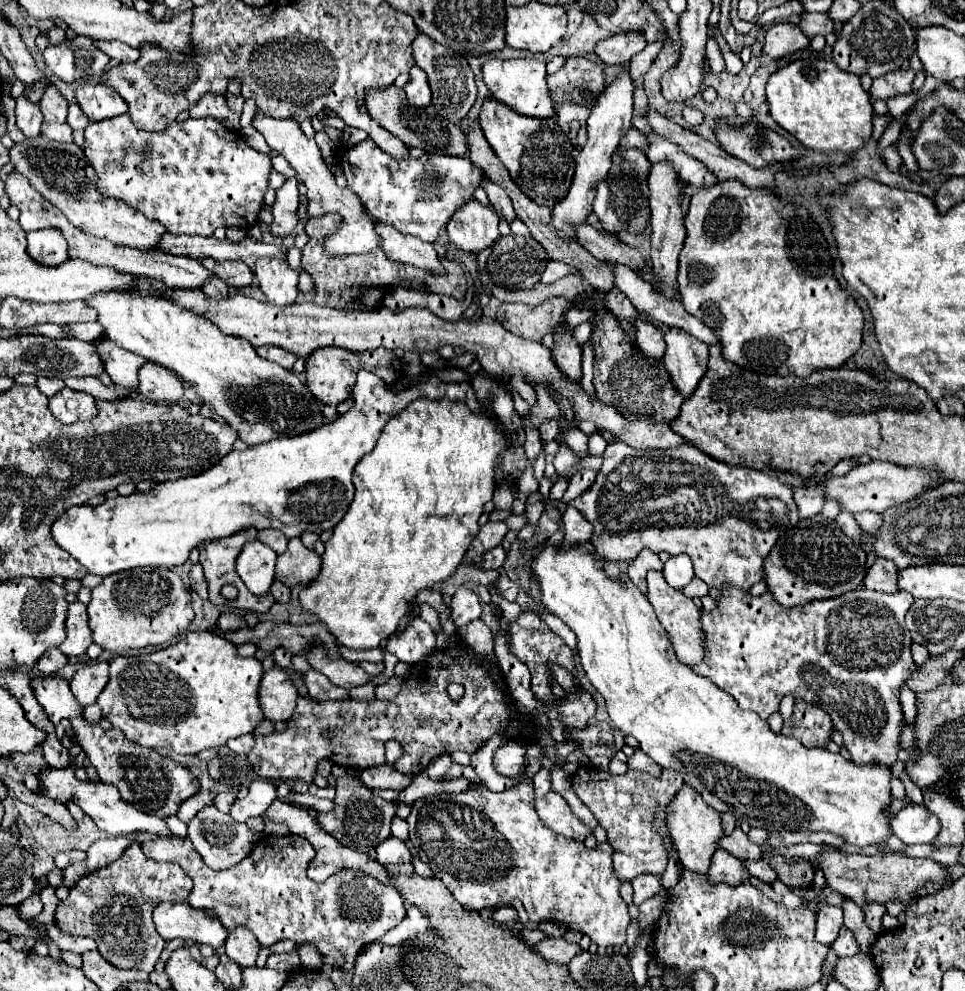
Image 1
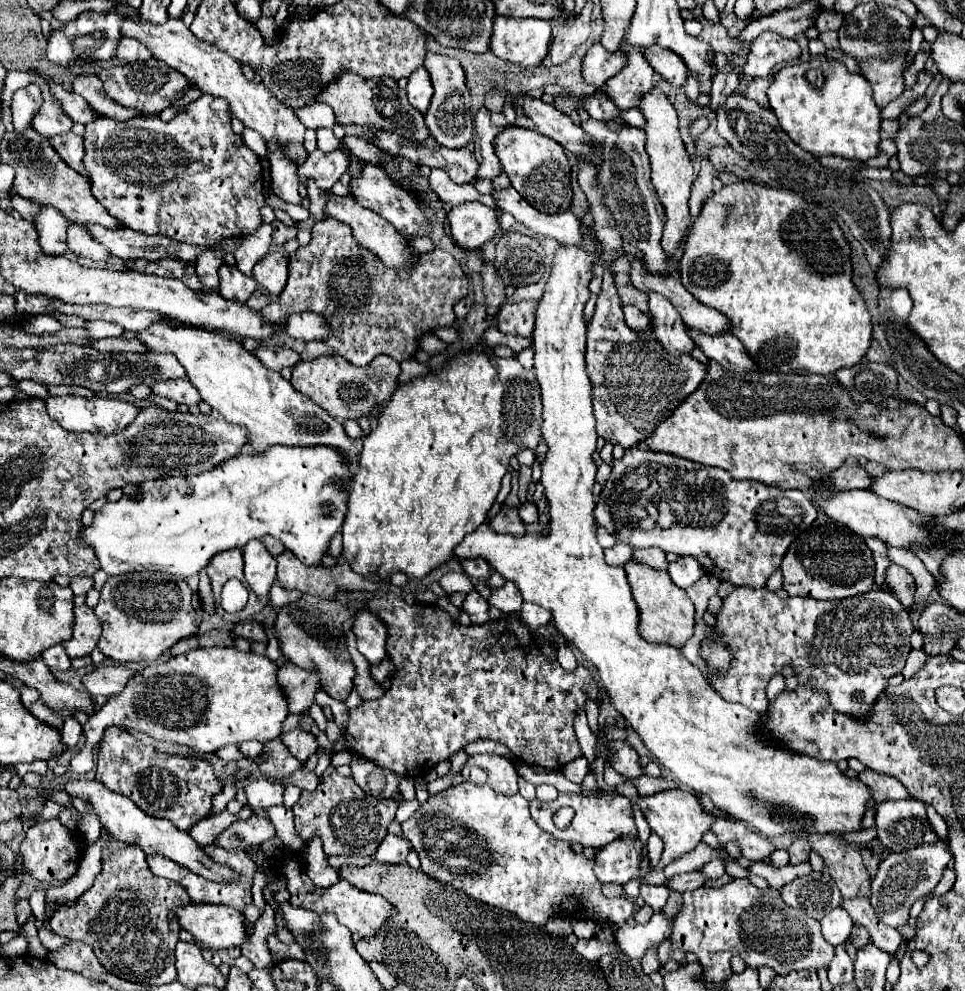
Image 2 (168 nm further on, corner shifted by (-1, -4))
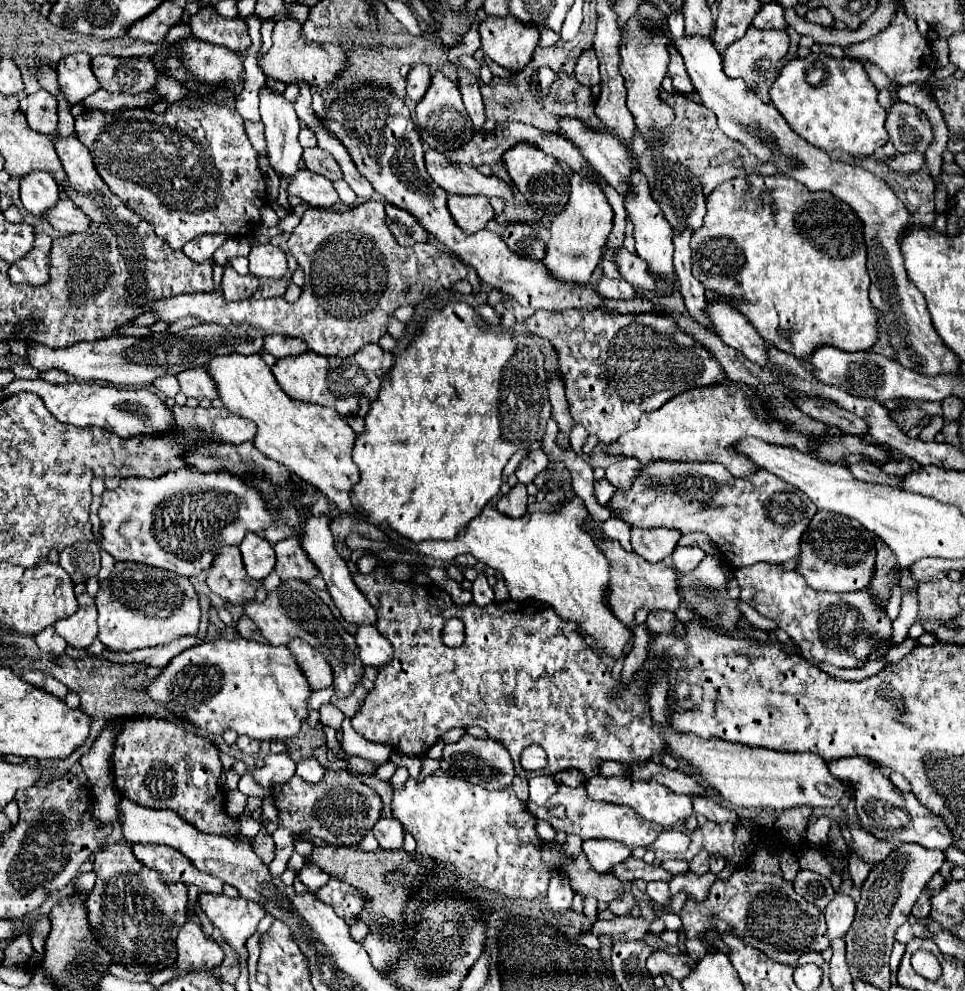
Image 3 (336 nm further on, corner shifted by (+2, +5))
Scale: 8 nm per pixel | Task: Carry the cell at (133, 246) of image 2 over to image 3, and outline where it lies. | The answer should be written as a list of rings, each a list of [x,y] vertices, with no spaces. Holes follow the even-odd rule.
[[[61,199],[47,213],[47,221],[61,233],[83,233],[91,229],[91,219],[81,209],[75,209],[69,199]]]

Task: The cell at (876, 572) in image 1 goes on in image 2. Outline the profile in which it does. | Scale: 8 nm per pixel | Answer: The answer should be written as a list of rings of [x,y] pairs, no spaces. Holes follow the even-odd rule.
[[[892,564],[888,568],[888,572],[886,572],[886,586],[902,602],[904,608],[908,609],[914,604],[916,584],[914,578],[912,578],[912,574],[906,568]]]

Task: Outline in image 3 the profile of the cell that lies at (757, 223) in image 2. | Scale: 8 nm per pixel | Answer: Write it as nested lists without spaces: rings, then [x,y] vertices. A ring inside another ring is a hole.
[[[745,175],[745,177],[729,179],[729,181],[721,183],[707,197],[707,215],[705,215],[703,225],[693,233],[691,251],[693,251],[693,255],[691,255],[693,277],[697,281],[701,281],[701,285],[707,291],[719,293],[719,297],[729,299],[739,309],[739,313],[743,313],[747,317],[747,321],[751,321],[751,325],[755,327],[759,337],[763,337],[763,341],[767,341],[775,349],[781,349],[781,351],[795,355],[799,359],[807,359],[811,353],[815,353],[815,349],[819,349],[819,345],[831,345],[831,347],[841,349],[841,351],[867,351],[877,341],[877,311],[867,297],[869,275],[867,275],[867,267],[865,267],[867,257],[865,257],[861,221],[857,219],[857,215],[853,213],[853,209],[849,205],[845,205],[843,201],[837,201],[837,197],[833,197],[827,191],[811,193],[803,183],[793,181],[791,177],[783,177],[783,175],[773,175],[773,177]]]

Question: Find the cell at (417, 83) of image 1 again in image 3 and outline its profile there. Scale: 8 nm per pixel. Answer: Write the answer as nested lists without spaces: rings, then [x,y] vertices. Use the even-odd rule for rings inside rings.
[[[415,65],[407,75],[407,97],[411,97],[415,103],[423,99],[431,85],[431,71],[427,65]]]

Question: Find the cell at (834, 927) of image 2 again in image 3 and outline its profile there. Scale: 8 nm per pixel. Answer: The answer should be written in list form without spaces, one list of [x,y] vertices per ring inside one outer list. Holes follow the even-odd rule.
[[[837,893],[835,899],[825,909],[829,939],[845,937],[845,933],[849,931],[849,927],[853,923],[853,915],[855,915],[855,903],[853,903],[853,899],[849,895]]]

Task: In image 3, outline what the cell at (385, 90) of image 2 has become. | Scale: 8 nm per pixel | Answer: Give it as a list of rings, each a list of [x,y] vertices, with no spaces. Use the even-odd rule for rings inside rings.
[[[281,19],[275,23],[273,45],[261,57],[259,67],[265,75],[283,81],[285,85],[309,83],[319,89],[329,89],[329,83],[333,83],[333,79],[347,69],[347,59],[345,53],[333,43],[305,43],[301,37],[301,23],[295,19]]]

